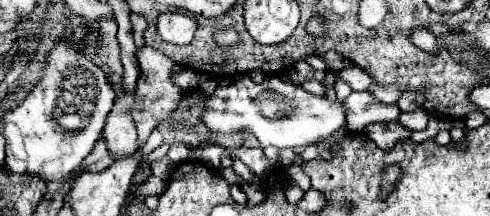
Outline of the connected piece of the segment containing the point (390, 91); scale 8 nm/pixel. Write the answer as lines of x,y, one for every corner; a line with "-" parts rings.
371,84
369,92
381,104
395,104
401,94
401,90
397,90
397,86
381,86
381,84

